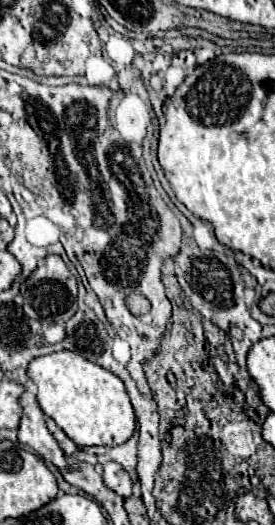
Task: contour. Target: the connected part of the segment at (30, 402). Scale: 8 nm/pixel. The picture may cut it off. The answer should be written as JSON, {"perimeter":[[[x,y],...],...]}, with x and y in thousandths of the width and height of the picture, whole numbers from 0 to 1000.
{"perimeter":[[[127,737],[91,741],[76,752],[76,771],[84,771],[84,794],[69,810],[69,844],[113,851],[156,878],[193,882],[222,901],[251,893],[244,867],[215,855],[200,832],[164,810],[164,787],[142,779],[135,756],[127,756]]]}

